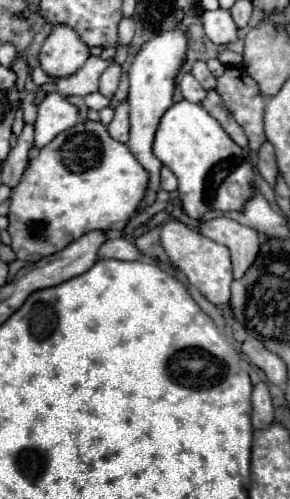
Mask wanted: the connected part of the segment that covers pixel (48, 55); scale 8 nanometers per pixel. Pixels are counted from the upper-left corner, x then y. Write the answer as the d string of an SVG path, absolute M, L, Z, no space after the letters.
M59 24L53 28L53 32L49 34L49 38L41 48L39 54L41 68L49 76L57 76L57 78L71 76L91 56L89 50L91 48L79 38L79 34L73 28Z

